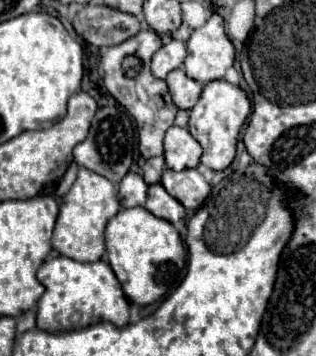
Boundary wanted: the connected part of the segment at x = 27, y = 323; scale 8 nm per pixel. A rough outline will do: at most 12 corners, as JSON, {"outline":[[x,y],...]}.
{"outline":[[34,309],[18,319],[18,333],[36,327]]}

